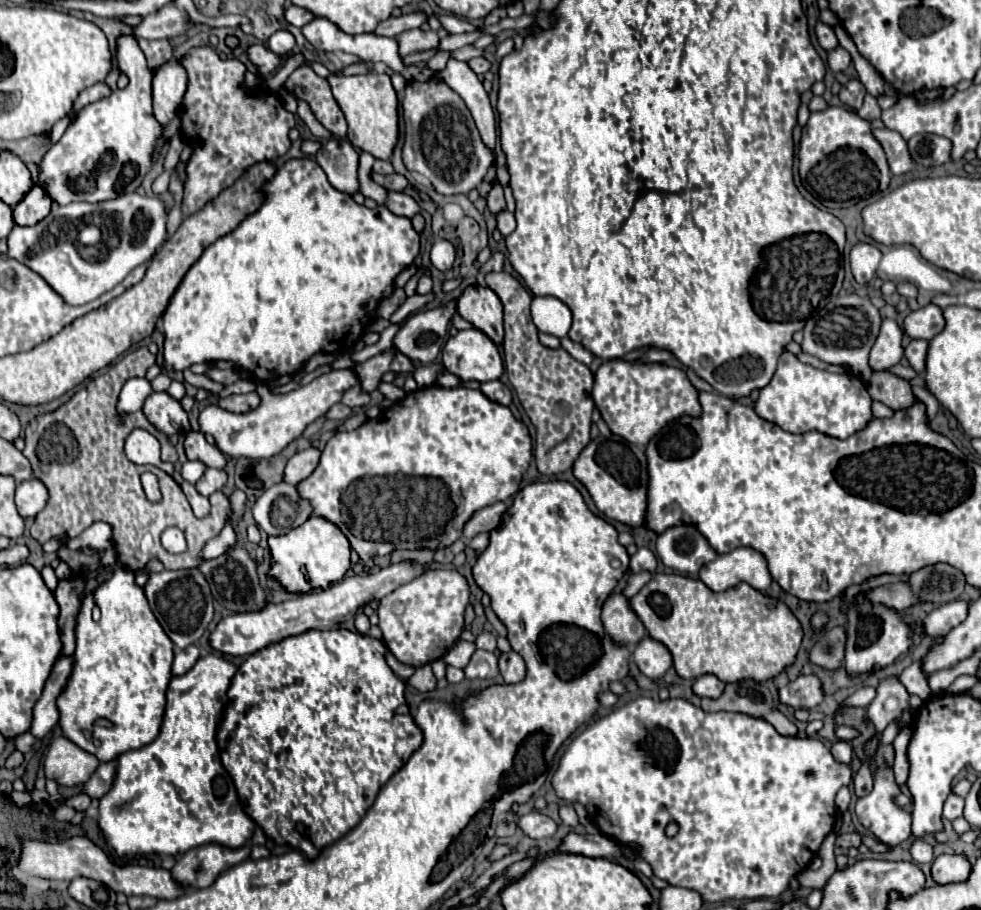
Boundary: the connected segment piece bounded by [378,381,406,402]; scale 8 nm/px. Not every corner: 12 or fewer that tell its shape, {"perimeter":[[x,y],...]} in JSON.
{"perimeter":[[380,382],[378,390],[393,402],[406,395],[393,383]]}

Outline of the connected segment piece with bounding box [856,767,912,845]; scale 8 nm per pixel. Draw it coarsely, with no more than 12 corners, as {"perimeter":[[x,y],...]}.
{"perimeter":[[878,769],[868,801],[864,827],[888,845],[912,835],[910,813],[894,805],[892,771]]}

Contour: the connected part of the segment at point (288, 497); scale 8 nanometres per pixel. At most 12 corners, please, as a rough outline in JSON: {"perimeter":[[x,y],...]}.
{"perimeter":[[278,483],[254,503],[268,535],[286,535],[310,517],[296,485]]}

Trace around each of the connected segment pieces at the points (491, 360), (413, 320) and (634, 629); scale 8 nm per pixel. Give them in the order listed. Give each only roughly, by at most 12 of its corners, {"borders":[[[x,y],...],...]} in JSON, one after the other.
{"borders":[[[476,327],[458,331],[442,363],[462,381],[494,381],[498,347]],[[454,303],[410,315],[392,347],[434,361]],[[622,591],[602,605],[608,635],[622,645],[636,645],[646,627],[630,609]]]}

